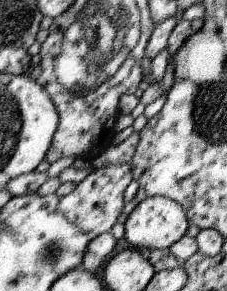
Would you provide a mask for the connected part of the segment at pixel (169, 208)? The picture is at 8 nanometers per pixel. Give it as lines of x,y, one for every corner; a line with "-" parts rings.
152,196
137,204
124,223
123,237
132,247
138,247
143,252
164,250
184,237
189,223
184,208
177,201
166,196

